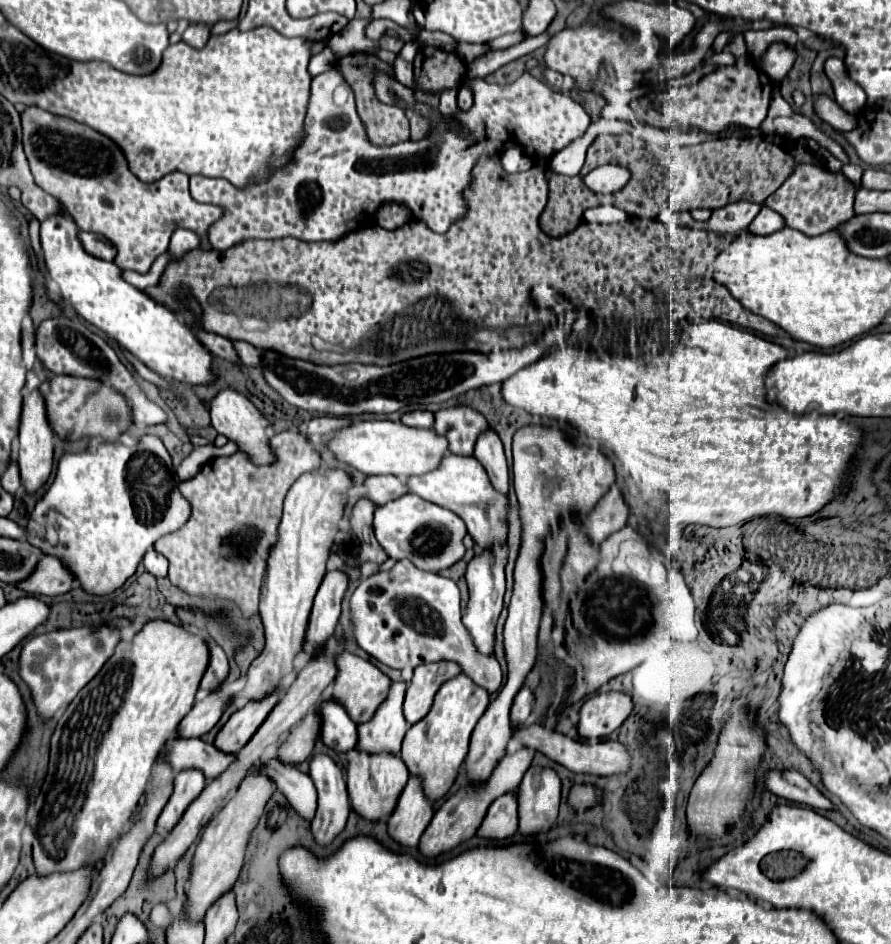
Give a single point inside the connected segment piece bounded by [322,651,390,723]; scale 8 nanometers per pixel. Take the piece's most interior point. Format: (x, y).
(360, 686)

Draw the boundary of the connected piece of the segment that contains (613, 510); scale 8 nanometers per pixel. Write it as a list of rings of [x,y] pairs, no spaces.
[[[612,485],[612,489],[604,495],[604,501],[592,509],[592,513],[584,519],[584,533],[586,537],[598,547],[608,535],[620,531],[626,527],[626,517],[628,517],[628,507],[622,501],[620,489]]]

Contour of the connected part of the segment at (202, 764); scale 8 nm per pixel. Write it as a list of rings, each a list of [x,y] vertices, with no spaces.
[[[184,739],[172,745],[172,765],[176,765],[176,773],[186,769],[188,765],[196,765],[196,769],[204,769],[206,777],[220,777],[232,763],[236,761],[234,753],[224,753],[214,745],[204,743],[202,739]]]

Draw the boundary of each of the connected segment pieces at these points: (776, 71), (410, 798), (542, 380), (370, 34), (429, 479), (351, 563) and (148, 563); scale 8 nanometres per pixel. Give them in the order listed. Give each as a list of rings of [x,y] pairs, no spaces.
[[[772,43],[758,59],[759,67],[775,81],[781,81],[796,63],[796,51],[786,43]]]
[[[410,775],[396,809],[388,819],[388,833],[402,845],[416,847],[424,829],[434,815],[434,805],[424,793],[424,781],[420,775]]]
[[[710,319],[704,323],[684,323],[680,327],[680,333],[677,334],[674,341],[674,347],[670,351],[663,351],[663,348],[653,349],[649,352],[641,352],[637,357],[632,355],[612,355],[612,353],[602,353],[602,351],[590,351],[582,341],[562,347],[554,351],[548,357],[542,357],[540,361],[526,365],[524,369],[516,371],[512,377],[502,381],[502,399],[516,407],[522,409],[530,415],[538,417],[548,417],[556,421],[566,421],[574,425],[584,437],[588,437],[594,445],[600,445],[616,455],[616,459],[622,463],[624,471],[634,479],[636,487],[642,487],[644,483],[652,483],[660,493],[668,497],[670,503],[670,521],[672,523],[698,523],[698,525],[708,525],[708,527],[728,527],[736,525],[742,521],[750,521],[756,517],[764,515],[782,515],[782,517],[808,517],[814,515],[818,509],[822,509],[842,487],[844,471],[848,459],[854,455],[856,445],[860,441],[860,431],[834,417],[834,415],[794,415],[790,411],[784,411],[776,405],[772,405],[766,399],[768,385],[764,381],[764,373],[772,363],[780,361],[786,357],[786,349],[780,345],[766,341],[754,333],[748,333],[744,329],[732,327],[728,323],[722,323],[717,319]]]
[[[376,19],[376,21],[368,23],[368,27],[366,27],[366,37],[368,37],[370,41],[380,43],[380,37],[384,35],[384,31],[386,31],[386,29],[392,29],[392,27],[396,27],[392,21],[388,21],[388,19]]]
[[[446,455],[436,469],[424,475],[414,475],[406,481],[406,487],[410,493],[428,499],[436,505],[442,505],[450,511],[454,511],[468,527],[468,533],[474,537],[476,545],[482,549],[484,545],[492,545],[492,541],[500,541],[500,537],[506,537],[508,527],[504,523],[508,515],[508,499],[500,497],[496,489],[492,489],[492,483],[484,471],[484,467],[474,457],[456,457]]]
[[[360,499],[352,507],[350,527],[346,531],[346,539],[340,543],[340,555],[344,557],[344,563],[352,569],[358,569],[370,561],[376,565],[382,565],[388,559],[388,555],[378,545],[374,531],[372,531],[374,509],[376,505],[364,499]]]
[[[150,549],[144,555],[144,567],[154,577],[166,577],[166,573],[168,573],[168,561],[166,561],[166,557],[162,557],[160,553],[156,553],[154,549]]]

